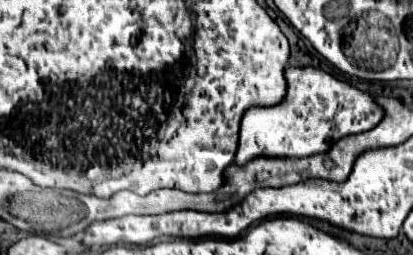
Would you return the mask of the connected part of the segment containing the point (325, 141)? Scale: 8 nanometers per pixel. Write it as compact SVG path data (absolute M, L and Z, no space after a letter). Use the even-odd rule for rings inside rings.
M287 68L287 96L271 108L249 108L241 120L235 164L247 164L257 156L311 156L325 154L331 144L347 134L371 130L383 118L381 106L351 84L317 68Z

